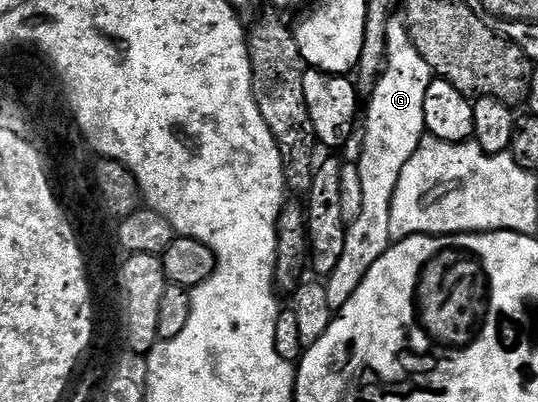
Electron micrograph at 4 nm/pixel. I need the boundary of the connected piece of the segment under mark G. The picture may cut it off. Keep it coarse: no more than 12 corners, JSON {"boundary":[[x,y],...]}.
{"boundary":[[406,26],[366,104],[361,217],[326,280],[344,307],[391,248],[397,181],[427,134],[431,66]]}

